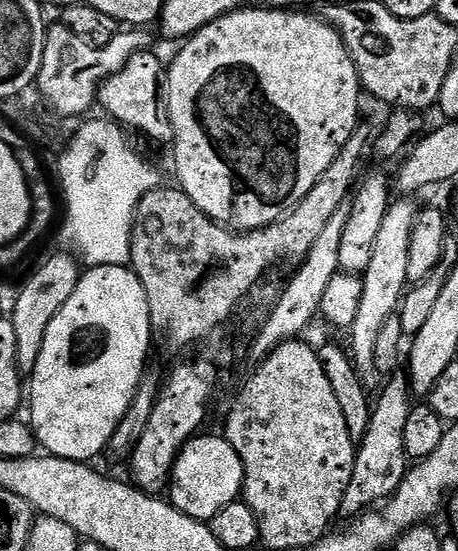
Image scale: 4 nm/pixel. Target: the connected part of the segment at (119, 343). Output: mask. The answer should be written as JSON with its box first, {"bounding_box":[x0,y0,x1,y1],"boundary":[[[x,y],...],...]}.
{"bounding_box":[30,265,152,462],"boundary":[[[93,265],[81,272],[74,295],[66,299],[66,307],[54,315],[54,323],[46,327],[42,355],[30,374],[32,381],[32,418],[30,424],[39,448],[45,454],[67,461],[91,462],[107,450],[110,439],[122,423],[122,415],[130,411],[134,395],[146,376],[144,364],[152,345],[152,316],[146,291],[128,265]]]}

